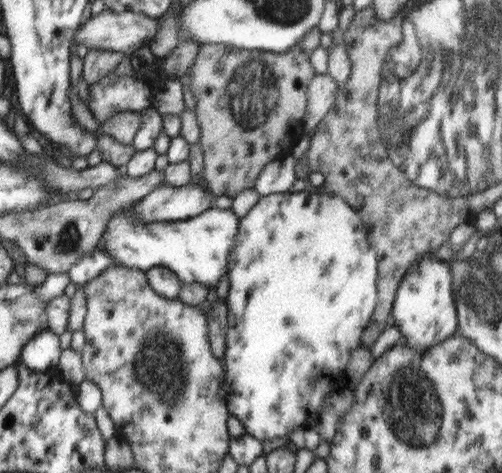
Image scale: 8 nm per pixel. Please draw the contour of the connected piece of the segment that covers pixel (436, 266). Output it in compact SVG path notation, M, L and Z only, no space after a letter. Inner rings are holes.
M432 253L422 254L410 263L391 308L391 324L400 330L403 344L426 351L454 335L456 312L452 304L452 278L450 266L433 257Z

